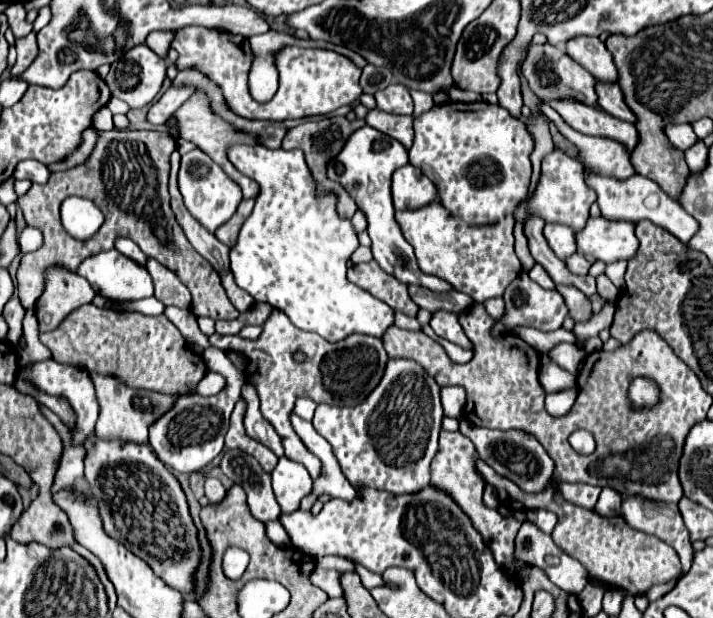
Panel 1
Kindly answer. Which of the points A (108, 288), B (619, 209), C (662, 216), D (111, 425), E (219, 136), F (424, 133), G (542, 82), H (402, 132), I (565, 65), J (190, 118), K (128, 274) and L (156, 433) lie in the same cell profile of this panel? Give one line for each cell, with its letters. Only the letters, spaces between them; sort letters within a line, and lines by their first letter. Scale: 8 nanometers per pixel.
A K
B C
D
E J
F
G I
H
L

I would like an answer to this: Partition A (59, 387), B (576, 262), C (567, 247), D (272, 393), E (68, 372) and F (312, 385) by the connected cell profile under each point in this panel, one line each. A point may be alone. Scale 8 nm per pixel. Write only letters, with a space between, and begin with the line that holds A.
A E
B
C
D F

